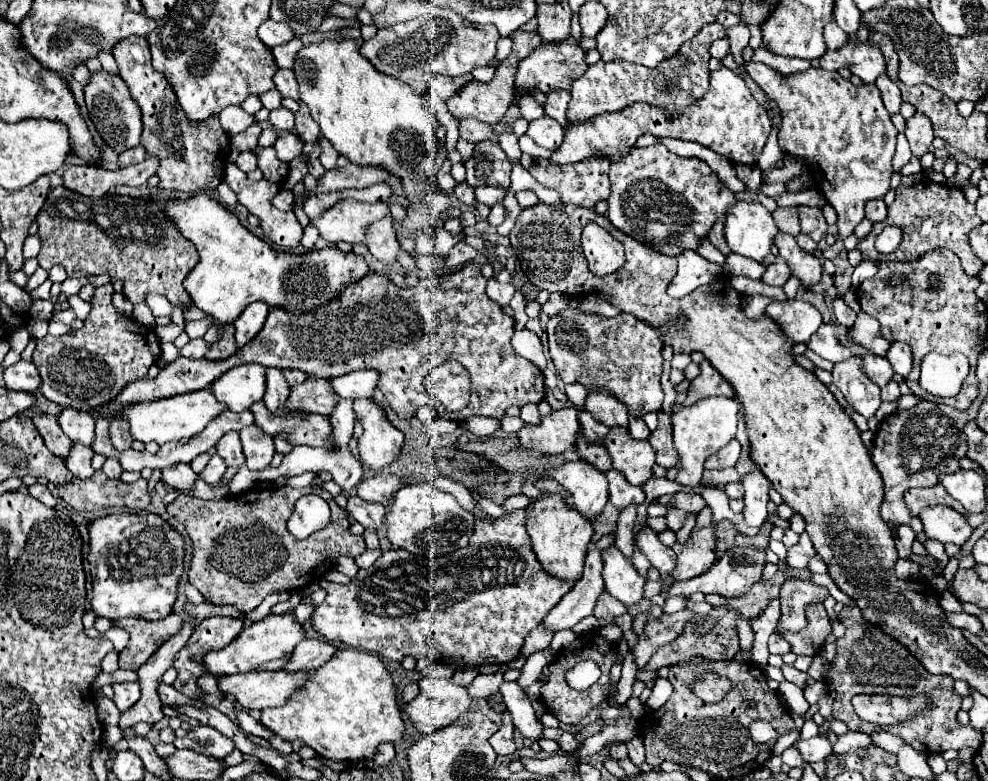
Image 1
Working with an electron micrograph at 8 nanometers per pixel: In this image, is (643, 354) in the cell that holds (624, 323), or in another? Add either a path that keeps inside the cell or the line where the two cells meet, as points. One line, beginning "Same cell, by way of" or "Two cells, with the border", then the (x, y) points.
Same cell, by way of (633, 340)

